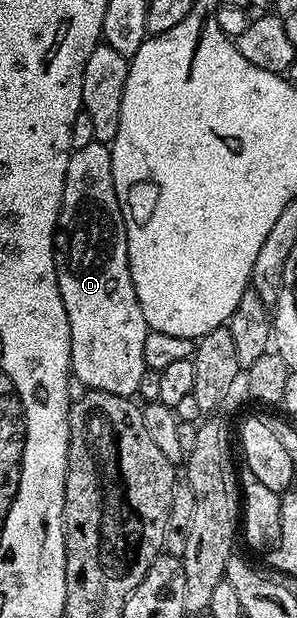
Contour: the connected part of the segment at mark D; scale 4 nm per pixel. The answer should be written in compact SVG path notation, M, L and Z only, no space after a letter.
M93 142L75 149L66 166L66 182L62 190L62 202L60 203L60 222L56 229L56 273L58 274L58 290L62 294L62 302L66 306L66 318L70 322L70 342L72 343L71 375L82 378L85 389L93 392L105 392L106 394L118 394L129 398L138 393L138 382L142 382L144 367L144 355L142 349L146 347L146 334L150 331L146 318L142 314L142 306L136 297L134 282L128 265L128 239L126 238L126 226L122 218L122 210L118 202L118 194L114 190L114 170L112 169L112 149L107 144Z

